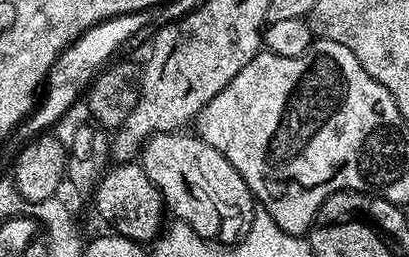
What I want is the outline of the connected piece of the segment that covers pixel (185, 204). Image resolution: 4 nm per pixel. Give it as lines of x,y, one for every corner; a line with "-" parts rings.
171,133
154,135
147,139
140,152
140,162
144,173
156,185
162,195
163,204
174,210
175,220
187,223
200,237
209,239
229,238
231,231
238,227
238,223
245,224
254,218
256,200
250,194
244,177
226,160
212,145
208,145
197,134
182,135

